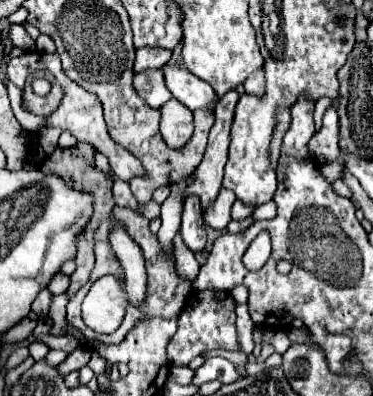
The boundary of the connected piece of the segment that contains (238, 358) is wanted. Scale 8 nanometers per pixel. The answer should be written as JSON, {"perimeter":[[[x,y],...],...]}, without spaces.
{"perimeter":[[[210,350],[210,352],[204,352],[202,354],[204,358],[210,358],[210,356],[222,356],[226,360],[230,360],[234,366],[244,366],[248,362],[246,354],[242,350],[236,350],[236,352],[228,352],[228,350]]]}

